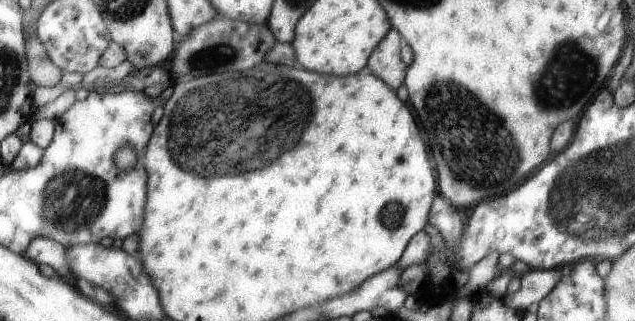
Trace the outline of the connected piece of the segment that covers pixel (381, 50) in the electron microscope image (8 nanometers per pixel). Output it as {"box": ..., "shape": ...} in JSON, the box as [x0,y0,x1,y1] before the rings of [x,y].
{"box":[365,27,407,89],"shape":[[[393,27],[389,29],[368,59],[365,71],[379,76],[385,83],[389,83],[389,87],[397,89],[403,83],[407,69],[407,64],[401,56],[403,44],[404,39],[400,31]]]}

